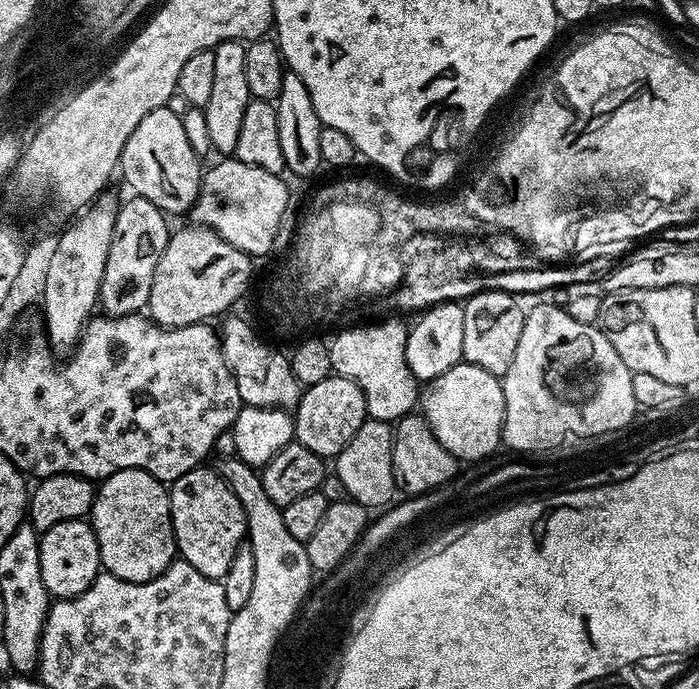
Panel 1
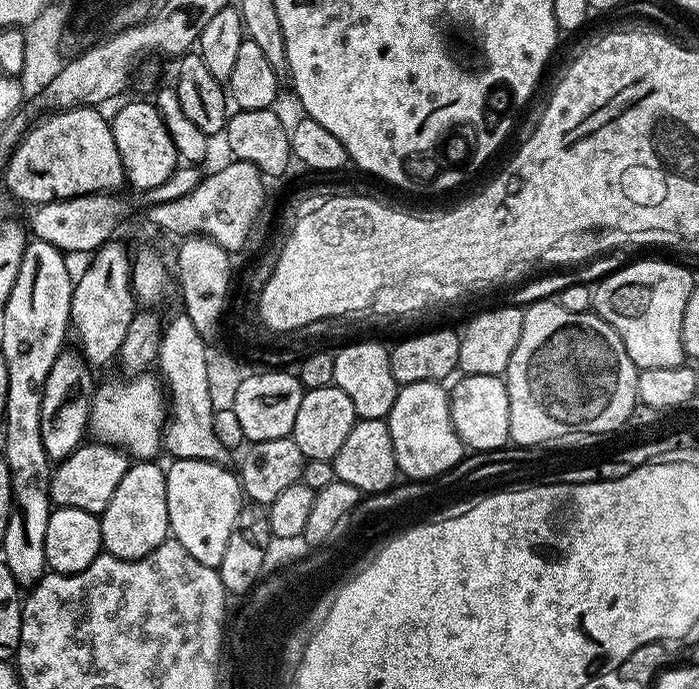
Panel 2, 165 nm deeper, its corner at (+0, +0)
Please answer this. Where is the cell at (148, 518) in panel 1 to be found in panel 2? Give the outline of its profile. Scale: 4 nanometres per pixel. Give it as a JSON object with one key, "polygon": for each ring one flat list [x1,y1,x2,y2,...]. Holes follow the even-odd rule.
{"polygon":[[136,462,128,467,126,474,122,478,122,482,118,482,118,490,114,490,114,498,110,498,110,502,106,506,106,510,99,513,100,529,102,530,102,548,107,555,117,556,120,560,137,560,138,558,142,558,148,554,150,550,154,550,164,540,169,539,170,529,168,527,168,511,166,510,166,488,164,486,164,474,165,469,163,467,159,468,159,466,156,465,156,462]]}

